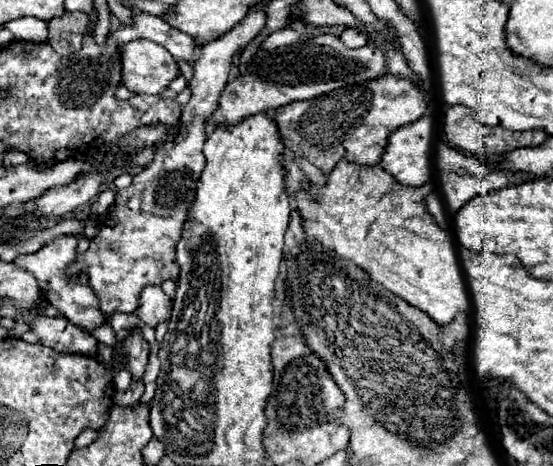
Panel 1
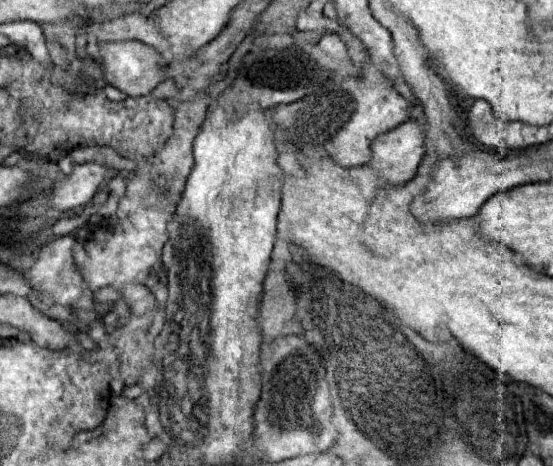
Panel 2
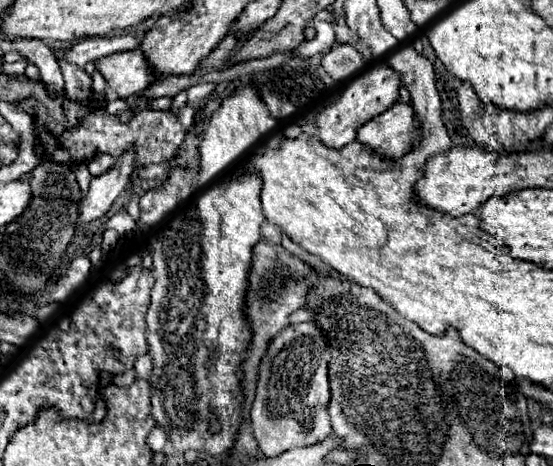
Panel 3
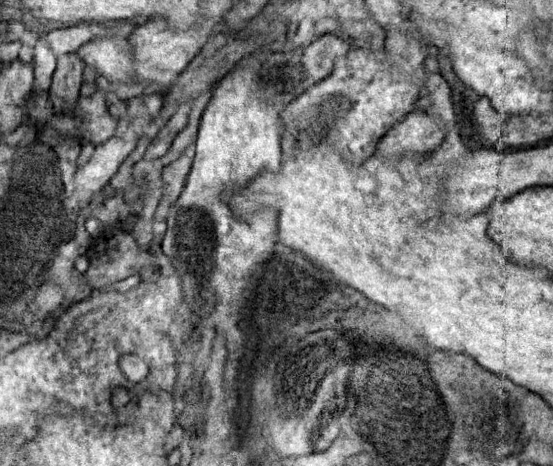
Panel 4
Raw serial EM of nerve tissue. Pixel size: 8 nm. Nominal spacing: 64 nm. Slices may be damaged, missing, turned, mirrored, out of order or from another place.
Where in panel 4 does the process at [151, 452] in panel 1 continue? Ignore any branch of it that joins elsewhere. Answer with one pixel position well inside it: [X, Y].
[174, 438]

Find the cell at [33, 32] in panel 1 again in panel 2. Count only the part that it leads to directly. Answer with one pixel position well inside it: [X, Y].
[29, 37]

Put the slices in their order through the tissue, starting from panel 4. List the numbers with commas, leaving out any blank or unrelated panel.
4, 3, 2, 1

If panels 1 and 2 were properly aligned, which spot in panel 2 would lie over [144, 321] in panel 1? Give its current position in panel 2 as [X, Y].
[136, 323]

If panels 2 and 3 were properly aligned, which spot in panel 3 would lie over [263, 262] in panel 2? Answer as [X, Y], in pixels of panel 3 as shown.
[253, 244]

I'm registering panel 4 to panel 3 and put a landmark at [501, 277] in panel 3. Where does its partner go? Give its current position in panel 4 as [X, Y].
[509, 292]

